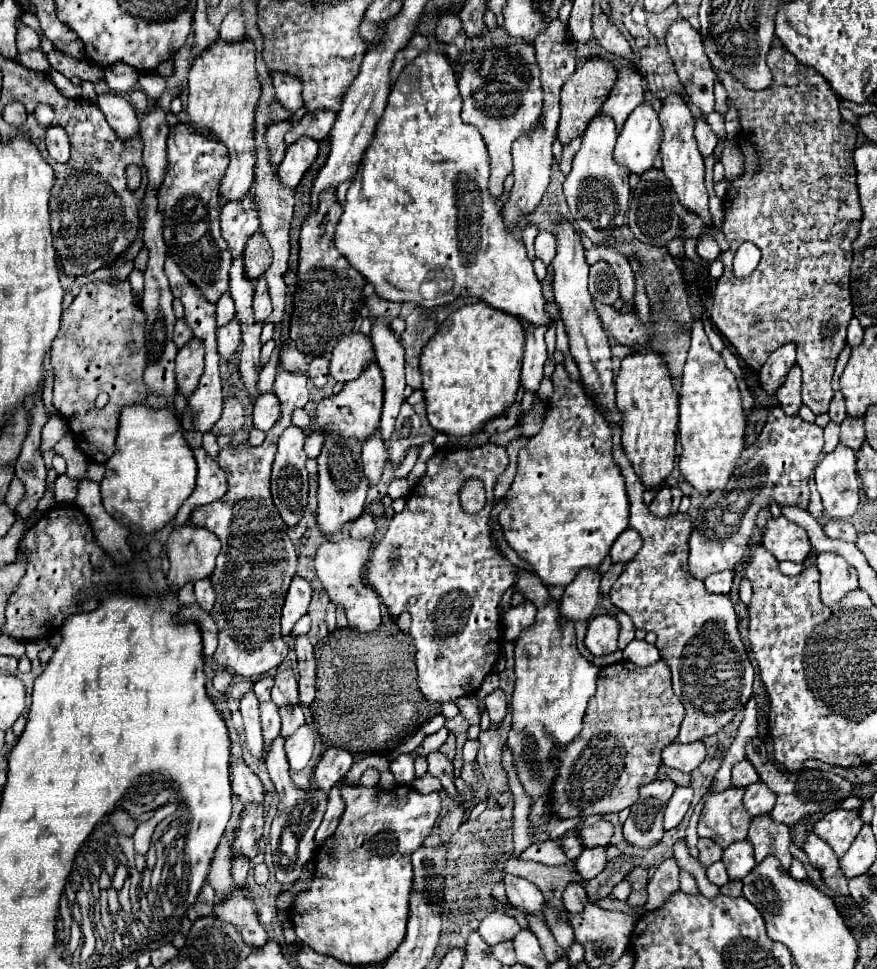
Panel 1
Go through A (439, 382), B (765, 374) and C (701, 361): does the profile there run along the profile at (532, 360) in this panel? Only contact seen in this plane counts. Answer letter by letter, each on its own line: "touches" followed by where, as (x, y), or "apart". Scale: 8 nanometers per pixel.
A: touches (522, 356)
B: apart
C: apart

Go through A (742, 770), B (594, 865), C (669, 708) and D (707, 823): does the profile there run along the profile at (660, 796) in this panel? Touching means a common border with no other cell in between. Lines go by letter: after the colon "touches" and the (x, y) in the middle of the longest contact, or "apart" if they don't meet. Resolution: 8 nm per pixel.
A: apart
B: apart
C: touches (638, 792)
D: apart

